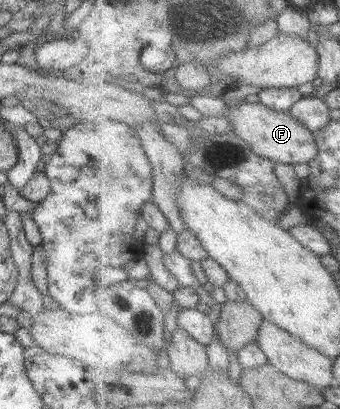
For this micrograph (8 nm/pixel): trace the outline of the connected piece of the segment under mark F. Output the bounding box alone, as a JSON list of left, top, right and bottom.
[226,103,319,165]

